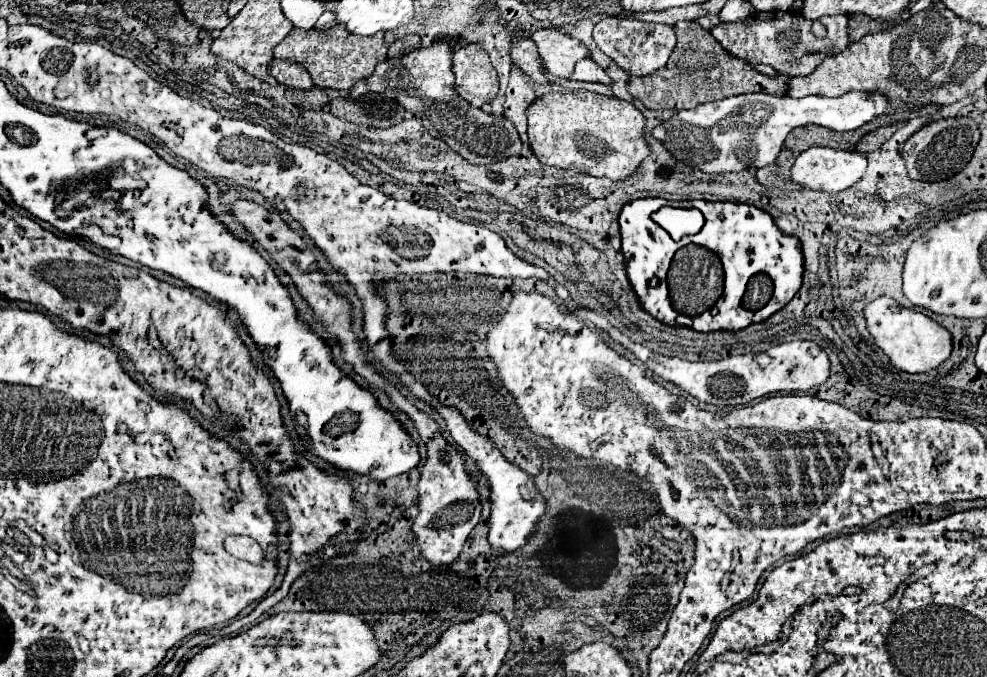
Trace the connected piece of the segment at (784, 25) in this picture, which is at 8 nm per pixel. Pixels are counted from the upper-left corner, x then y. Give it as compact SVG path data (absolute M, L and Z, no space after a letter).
M796 10L768 12L768 14L754 12L748 18L738 20L738 22L720 22L716 28L712 28L712 36L732 56L770 64L774 70L784 72L788 76L806 76L828 56L838 54L840 50L844 50L850 44L846 16L822 16L820 20L828 32L824 38L814 36L810 30L812 20L804 18Z

